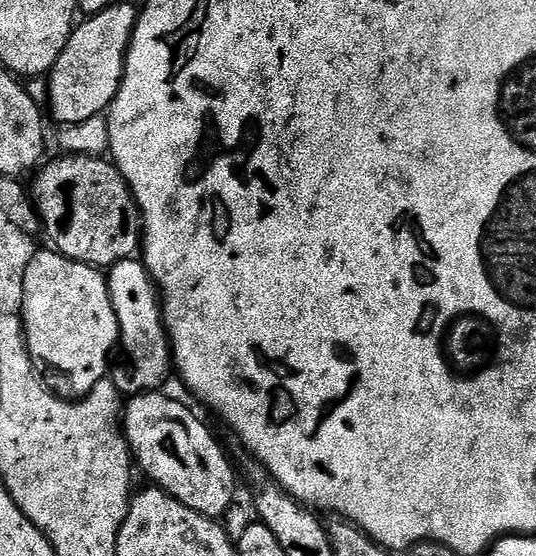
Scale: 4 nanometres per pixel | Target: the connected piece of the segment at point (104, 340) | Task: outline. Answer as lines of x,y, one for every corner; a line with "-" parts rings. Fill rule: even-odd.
48,247
36,251
25,271
22,320
24,340
28,343
28,353
33,362
40,367
45,365
56,373
64,373
64,377
47,378
47,386
56,396
83,399
95,385
109,376
108,356
112,348
117,348
120,328
114,315
107,276
97,266
63,257

